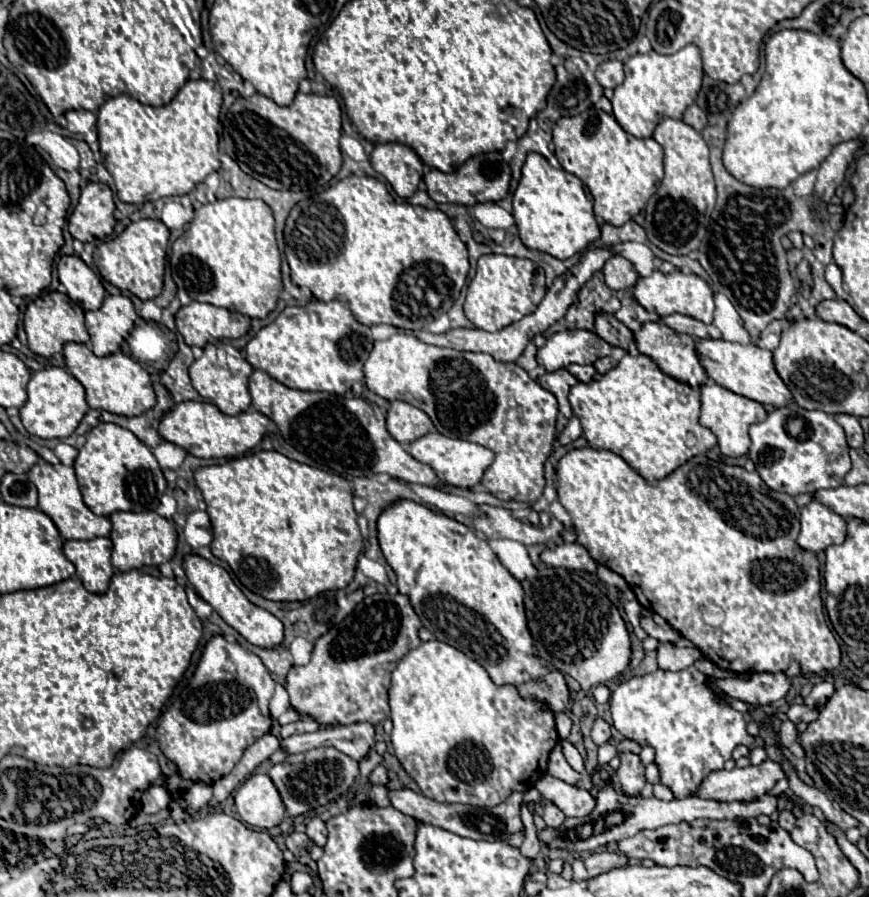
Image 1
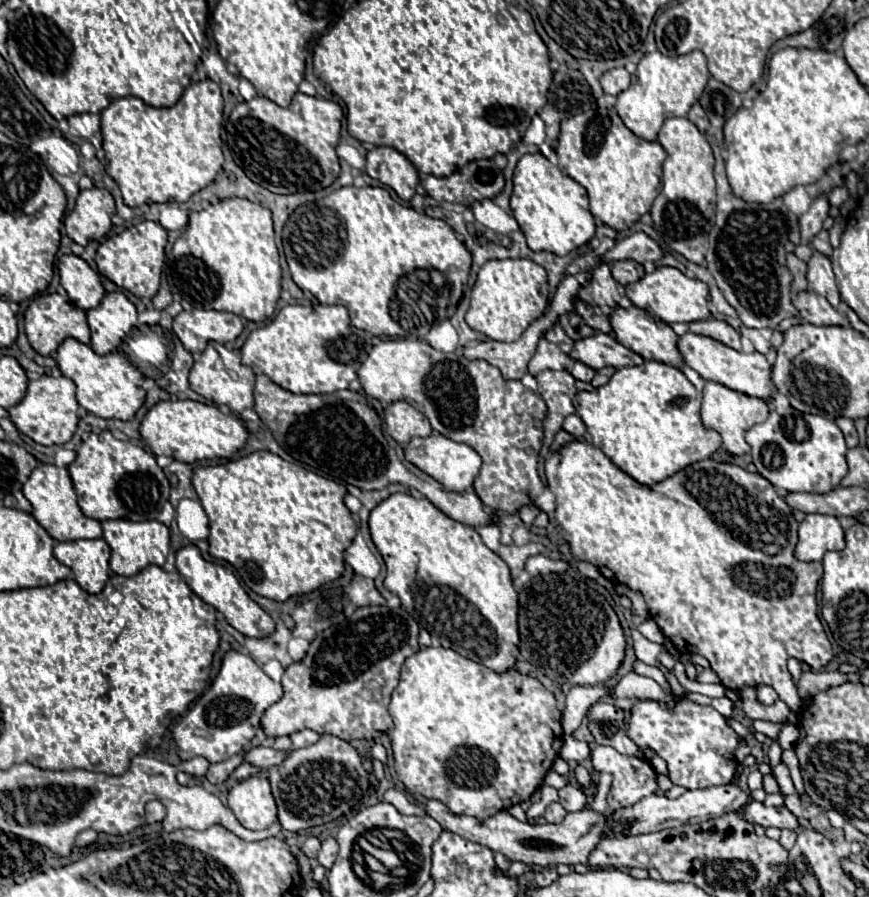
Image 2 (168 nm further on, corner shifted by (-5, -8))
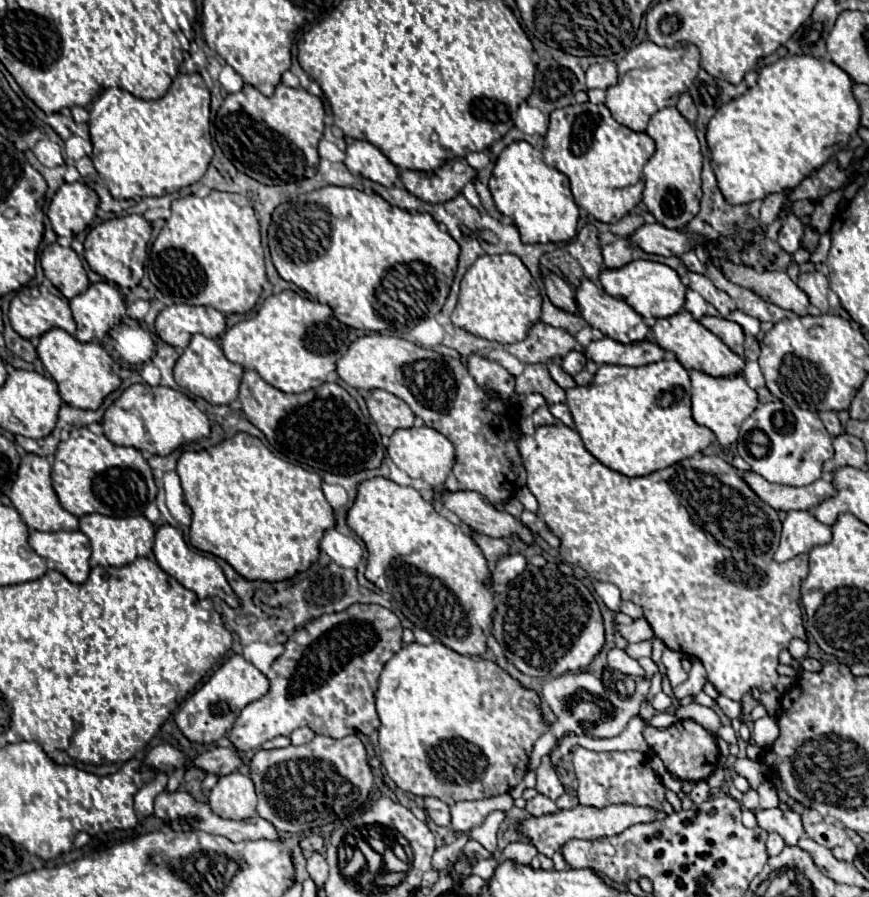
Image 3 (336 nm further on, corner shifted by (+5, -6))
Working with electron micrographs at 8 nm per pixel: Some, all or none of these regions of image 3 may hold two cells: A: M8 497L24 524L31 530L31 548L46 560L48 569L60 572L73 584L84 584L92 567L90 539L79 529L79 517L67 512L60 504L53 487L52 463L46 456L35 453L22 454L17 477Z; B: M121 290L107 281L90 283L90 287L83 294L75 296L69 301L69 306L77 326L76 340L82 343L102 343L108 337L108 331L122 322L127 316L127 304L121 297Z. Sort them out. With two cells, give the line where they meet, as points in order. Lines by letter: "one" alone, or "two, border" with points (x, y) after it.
A: two, border (79, 529), (60, 529), (58, 531), (33, 529), (31, 531)
B: one

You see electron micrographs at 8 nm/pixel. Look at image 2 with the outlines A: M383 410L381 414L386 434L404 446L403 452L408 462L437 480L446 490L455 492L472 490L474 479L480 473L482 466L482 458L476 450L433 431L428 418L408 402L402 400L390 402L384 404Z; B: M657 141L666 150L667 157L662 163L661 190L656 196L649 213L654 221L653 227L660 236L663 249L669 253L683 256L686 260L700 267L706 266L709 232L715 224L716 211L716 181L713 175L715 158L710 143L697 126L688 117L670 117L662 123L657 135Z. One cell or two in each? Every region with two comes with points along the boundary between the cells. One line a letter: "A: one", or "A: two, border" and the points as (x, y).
A: two, border (432, 430), (428, 435), (412, 437), (403, 445)
B: one

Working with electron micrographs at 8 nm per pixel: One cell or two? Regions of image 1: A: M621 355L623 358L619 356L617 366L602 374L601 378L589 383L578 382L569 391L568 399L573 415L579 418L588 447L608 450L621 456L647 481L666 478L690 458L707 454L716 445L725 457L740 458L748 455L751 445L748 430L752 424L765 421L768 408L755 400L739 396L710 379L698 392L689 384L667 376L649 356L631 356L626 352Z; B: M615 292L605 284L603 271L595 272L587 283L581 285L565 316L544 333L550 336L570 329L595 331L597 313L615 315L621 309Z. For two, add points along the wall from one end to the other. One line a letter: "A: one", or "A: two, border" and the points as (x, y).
A: two, border (699, 392), (700, 405), (697, 420), (714, 435), (718, 444)
B: one

